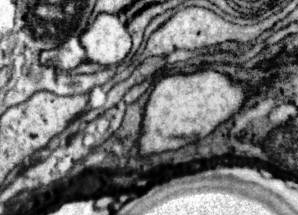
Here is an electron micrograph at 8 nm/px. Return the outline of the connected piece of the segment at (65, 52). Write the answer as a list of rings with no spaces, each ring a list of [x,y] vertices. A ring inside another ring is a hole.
[[[68,38],[56,48],[40,52],[42,66],[52,66],[56,70],[72,70],[84,60],[86,60],[86,52],[78,42],[78,38]]]

